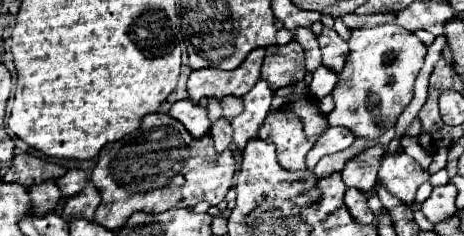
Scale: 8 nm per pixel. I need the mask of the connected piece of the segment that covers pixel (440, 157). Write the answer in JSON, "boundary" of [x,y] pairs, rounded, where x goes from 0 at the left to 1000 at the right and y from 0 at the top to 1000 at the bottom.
{"boundary":[[[950,623],[950,631],[933,657],[933,682],[929,682],[929,699],[925,699],[925,733],[929,733],[929,742],[942,733],[950,708],[959,708],[959,691],[963,691],[963,623]]]}

